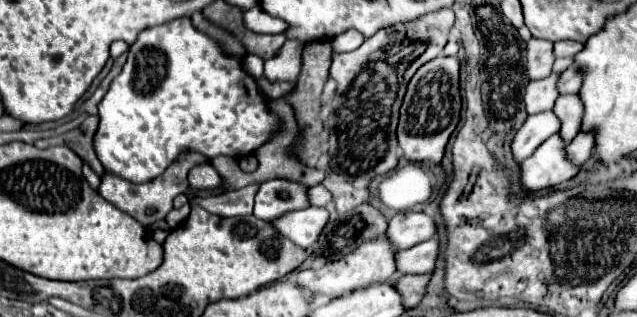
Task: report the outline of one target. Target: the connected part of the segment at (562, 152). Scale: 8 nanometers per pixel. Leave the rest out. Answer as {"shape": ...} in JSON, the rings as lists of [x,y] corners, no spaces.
{"shape":[[[560,133],[548,137],[522,163],[522,187],[526,191],[540,191],[572,179],[580,167],[566,157],[566,147],[568,143],[564,143]]]}

